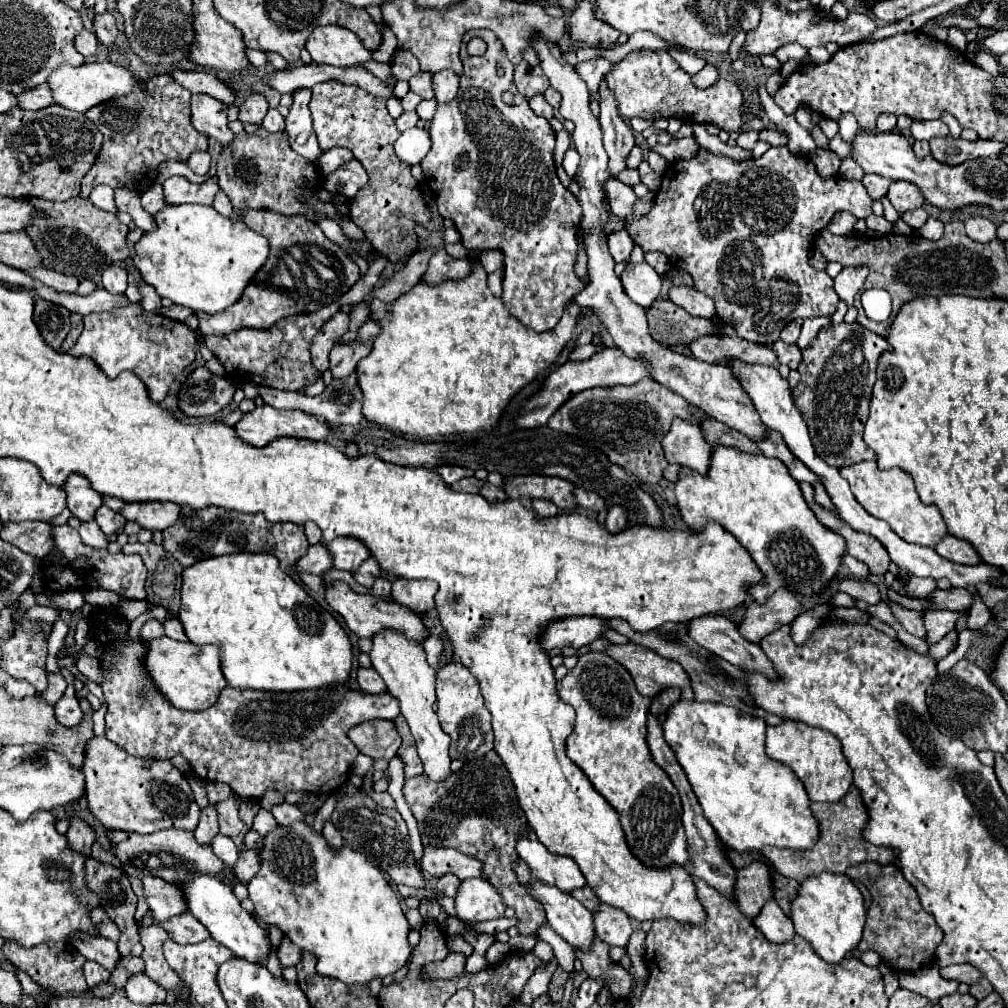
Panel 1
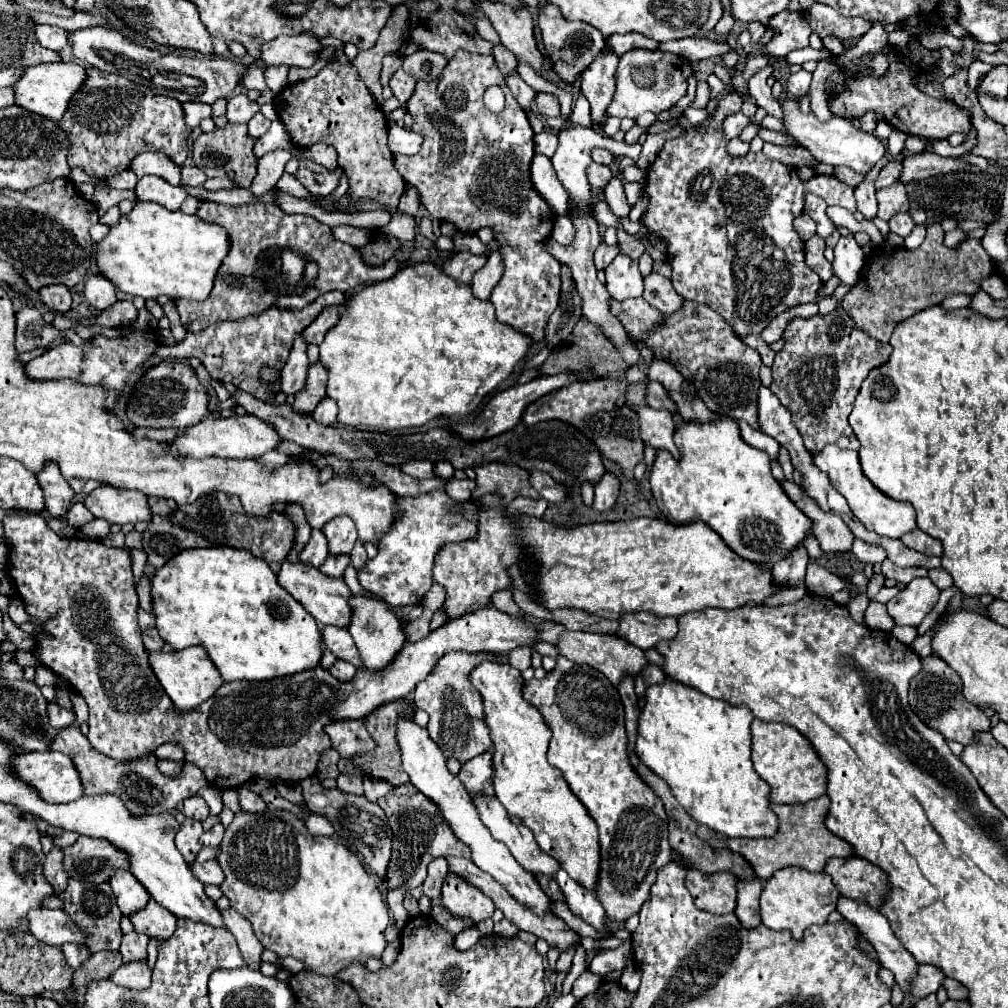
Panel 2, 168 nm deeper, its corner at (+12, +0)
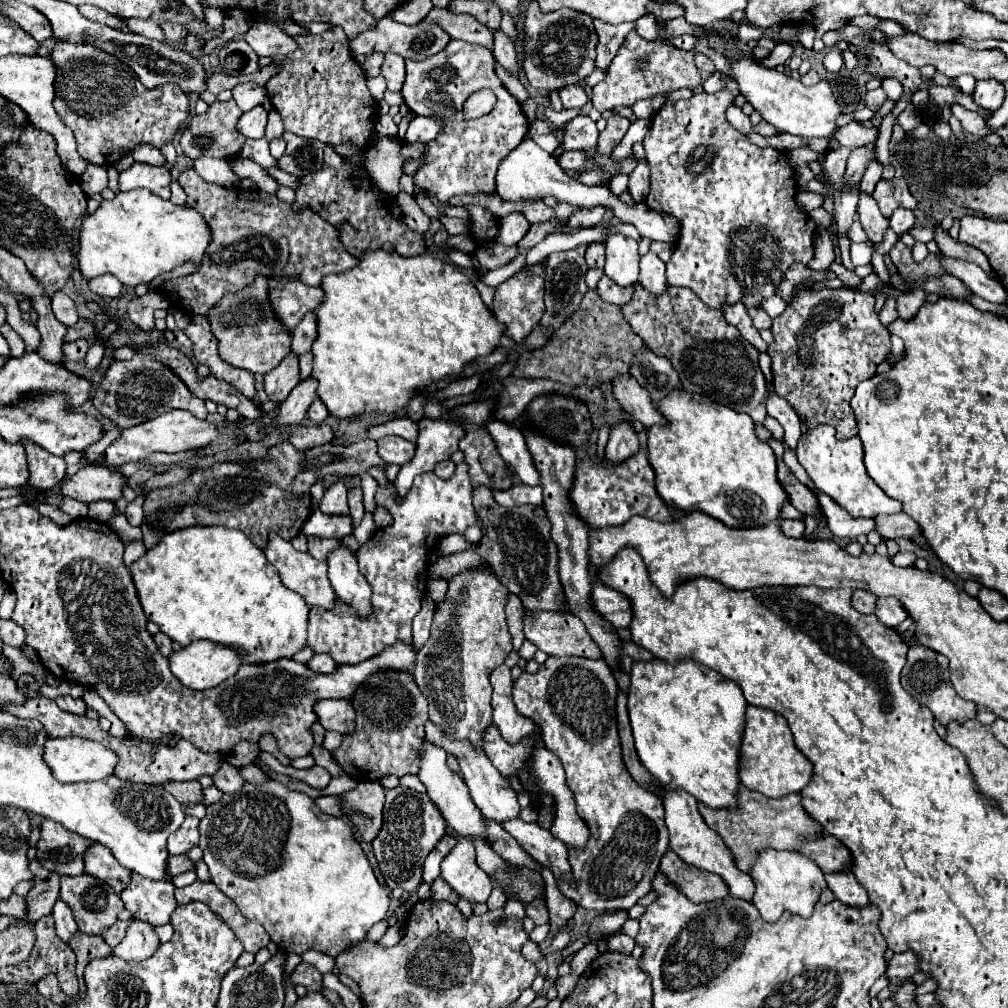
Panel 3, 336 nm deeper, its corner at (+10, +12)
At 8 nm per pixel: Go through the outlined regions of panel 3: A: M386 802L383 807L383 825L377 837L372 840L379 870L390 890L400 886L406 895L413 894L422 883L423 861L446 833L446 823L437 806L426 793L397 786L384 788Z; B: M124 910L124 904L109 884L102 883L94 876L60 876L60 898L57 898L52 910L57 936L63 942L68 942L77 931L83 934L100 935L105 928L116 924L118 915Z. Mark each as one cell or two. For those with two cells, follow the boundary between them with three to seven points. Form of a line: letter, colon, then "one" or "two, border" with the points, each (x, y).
A: one
B: two, border (59, 898), (68, 905), (78, 930)

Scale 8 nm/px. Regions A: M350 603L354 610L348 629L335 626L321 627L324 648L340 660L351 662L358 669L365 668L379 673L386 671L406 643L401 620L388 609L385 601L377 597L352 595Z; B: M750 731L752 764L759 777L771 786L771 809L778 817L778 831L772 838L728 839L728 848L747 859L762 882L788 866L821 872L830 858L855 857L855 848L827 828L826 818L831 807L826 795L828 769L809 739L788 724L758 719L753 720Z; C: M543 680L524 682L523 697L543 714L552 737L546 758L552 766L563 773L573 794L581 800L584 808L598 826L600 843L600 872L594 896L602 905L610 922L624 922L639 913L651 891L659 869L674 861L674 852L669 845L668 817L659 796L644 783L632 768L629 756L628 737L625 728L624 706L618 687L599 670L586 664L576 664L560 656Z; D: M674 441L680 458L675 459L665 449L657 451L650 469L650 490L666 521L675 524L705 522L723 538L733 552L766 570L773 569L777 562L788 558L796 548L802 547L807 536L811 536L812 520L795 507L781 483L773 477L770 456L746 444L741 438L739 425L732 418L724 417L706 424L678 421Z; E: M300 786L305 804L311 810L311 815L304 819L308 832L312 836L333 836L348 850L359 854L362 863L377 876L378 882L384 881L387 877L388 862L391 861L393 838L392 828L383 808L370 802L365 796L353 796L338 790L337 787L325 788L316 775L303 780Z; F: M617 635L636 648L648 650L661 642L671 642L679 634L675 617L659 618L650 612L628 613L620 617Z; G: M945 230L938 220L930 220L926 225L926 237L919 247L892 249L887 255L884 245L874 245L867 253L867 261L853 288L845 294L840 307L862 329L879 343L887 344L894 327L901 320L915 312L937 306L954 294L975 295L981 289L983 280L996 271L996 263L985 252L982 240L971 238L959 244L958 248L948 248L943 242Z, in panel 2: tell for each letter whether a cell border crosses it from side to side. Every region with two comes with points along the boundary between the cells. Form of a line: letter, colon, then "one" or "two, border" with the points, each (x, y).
A: two, border (348, 629), (356, 648), (362, 667)
B: two, border (825, 795), (819, 795), (809, 801), (772, 804)
C: one
D: one
E: two, border (311, 813), (314, 812), (322, 815), (333, 828), (333, 835)
F: one
G: one

